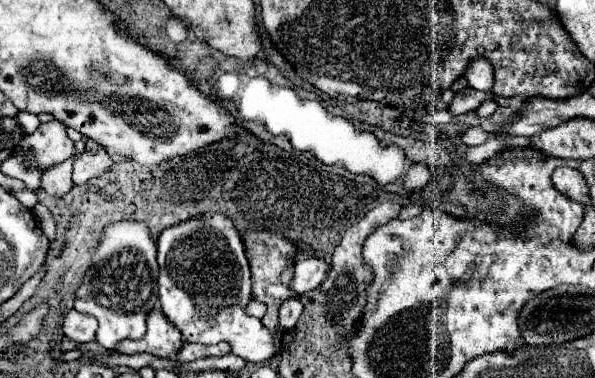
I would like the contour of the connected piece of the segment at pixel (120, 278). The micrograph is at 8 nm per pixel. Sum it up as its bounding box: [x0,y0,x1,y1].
[75,222,159,350]

